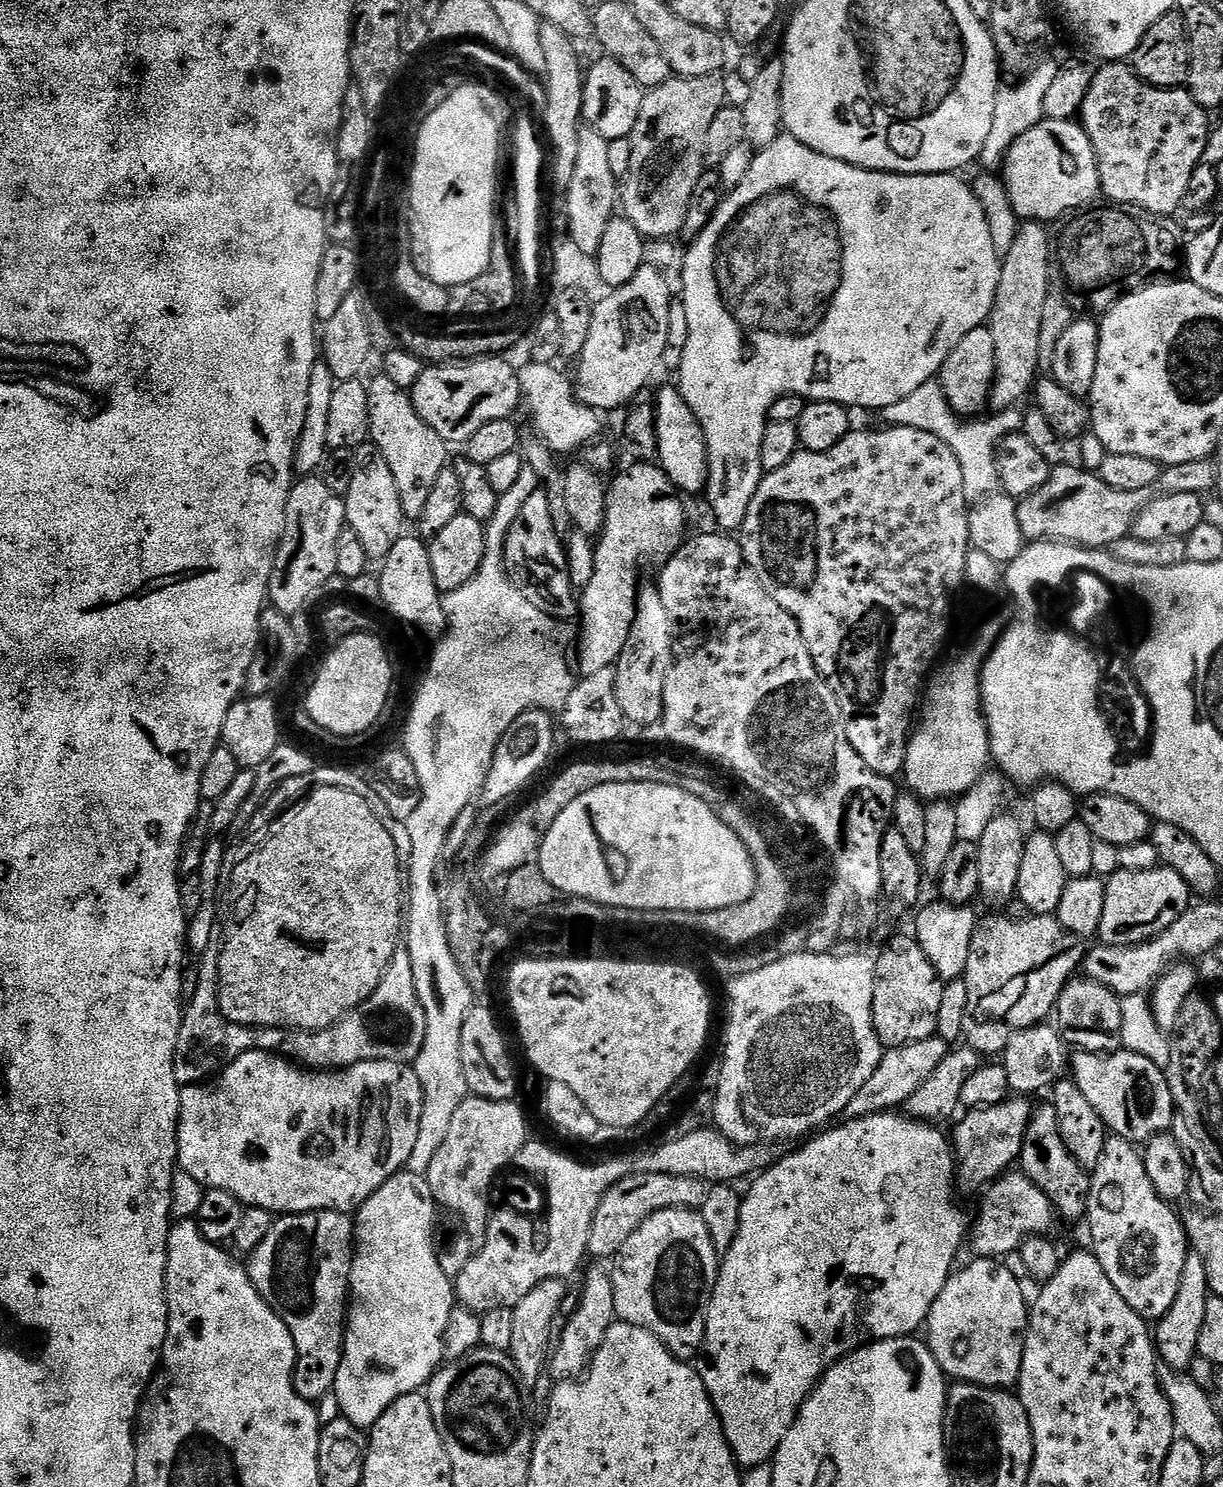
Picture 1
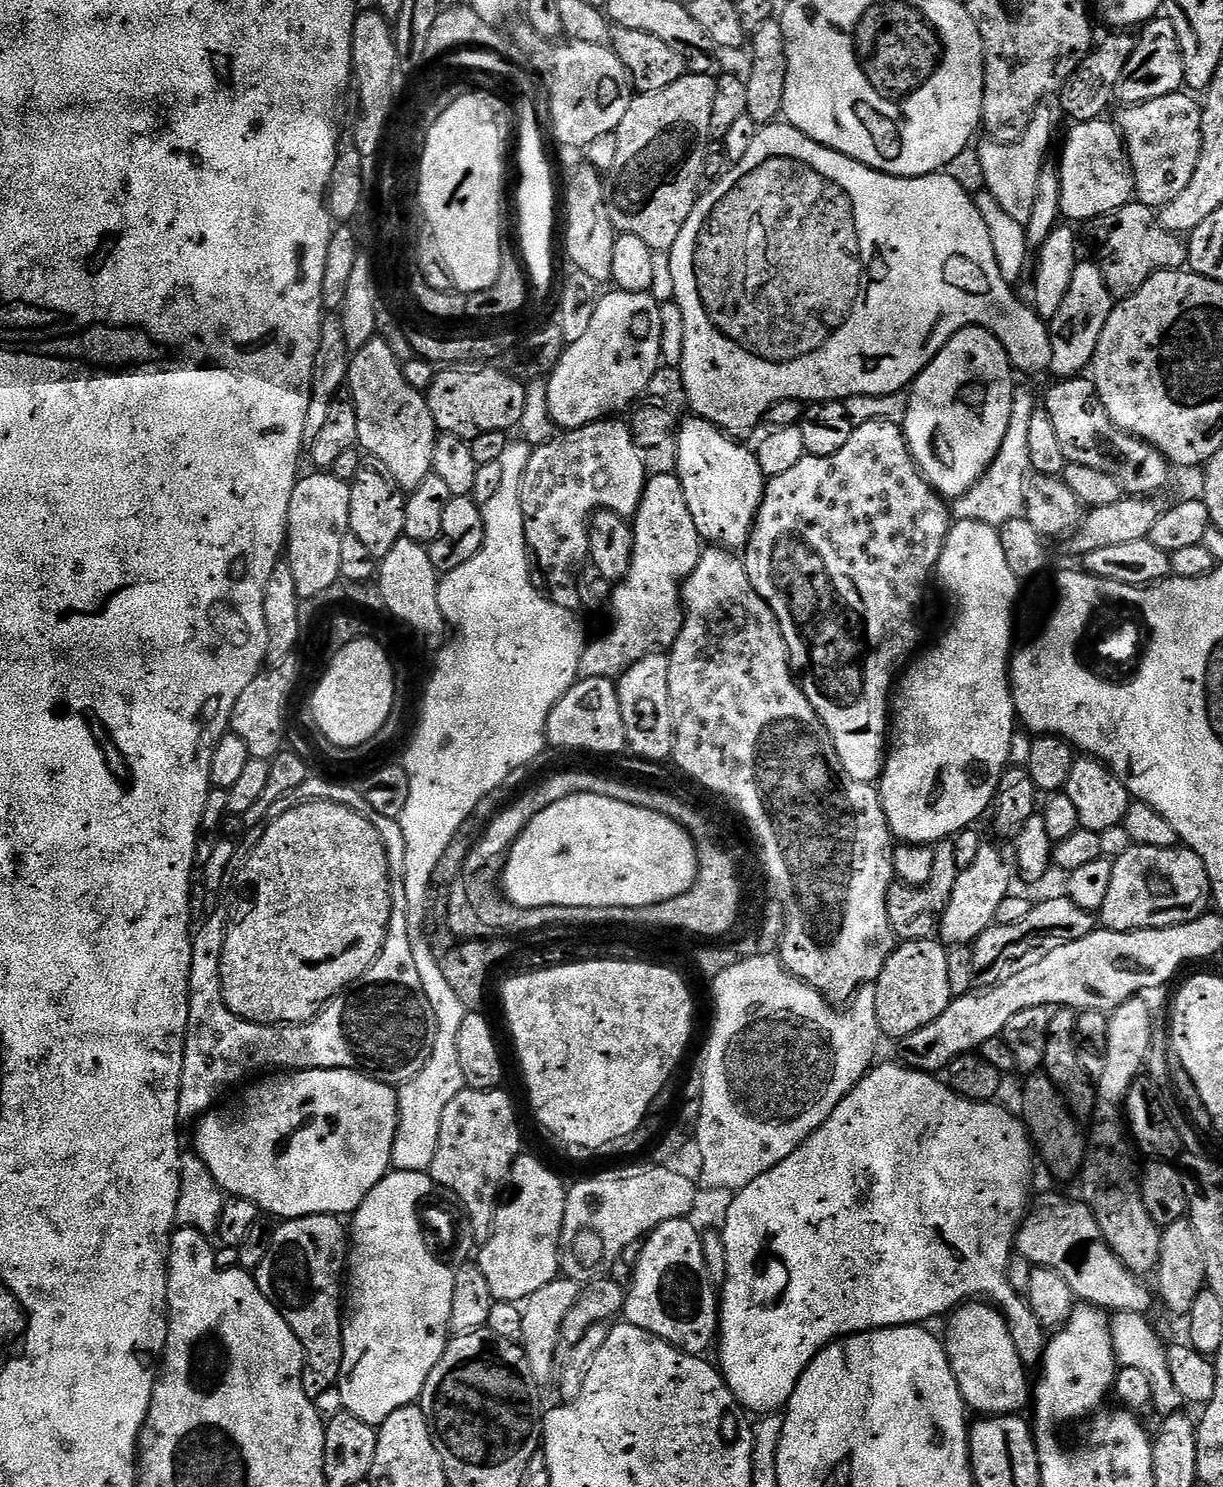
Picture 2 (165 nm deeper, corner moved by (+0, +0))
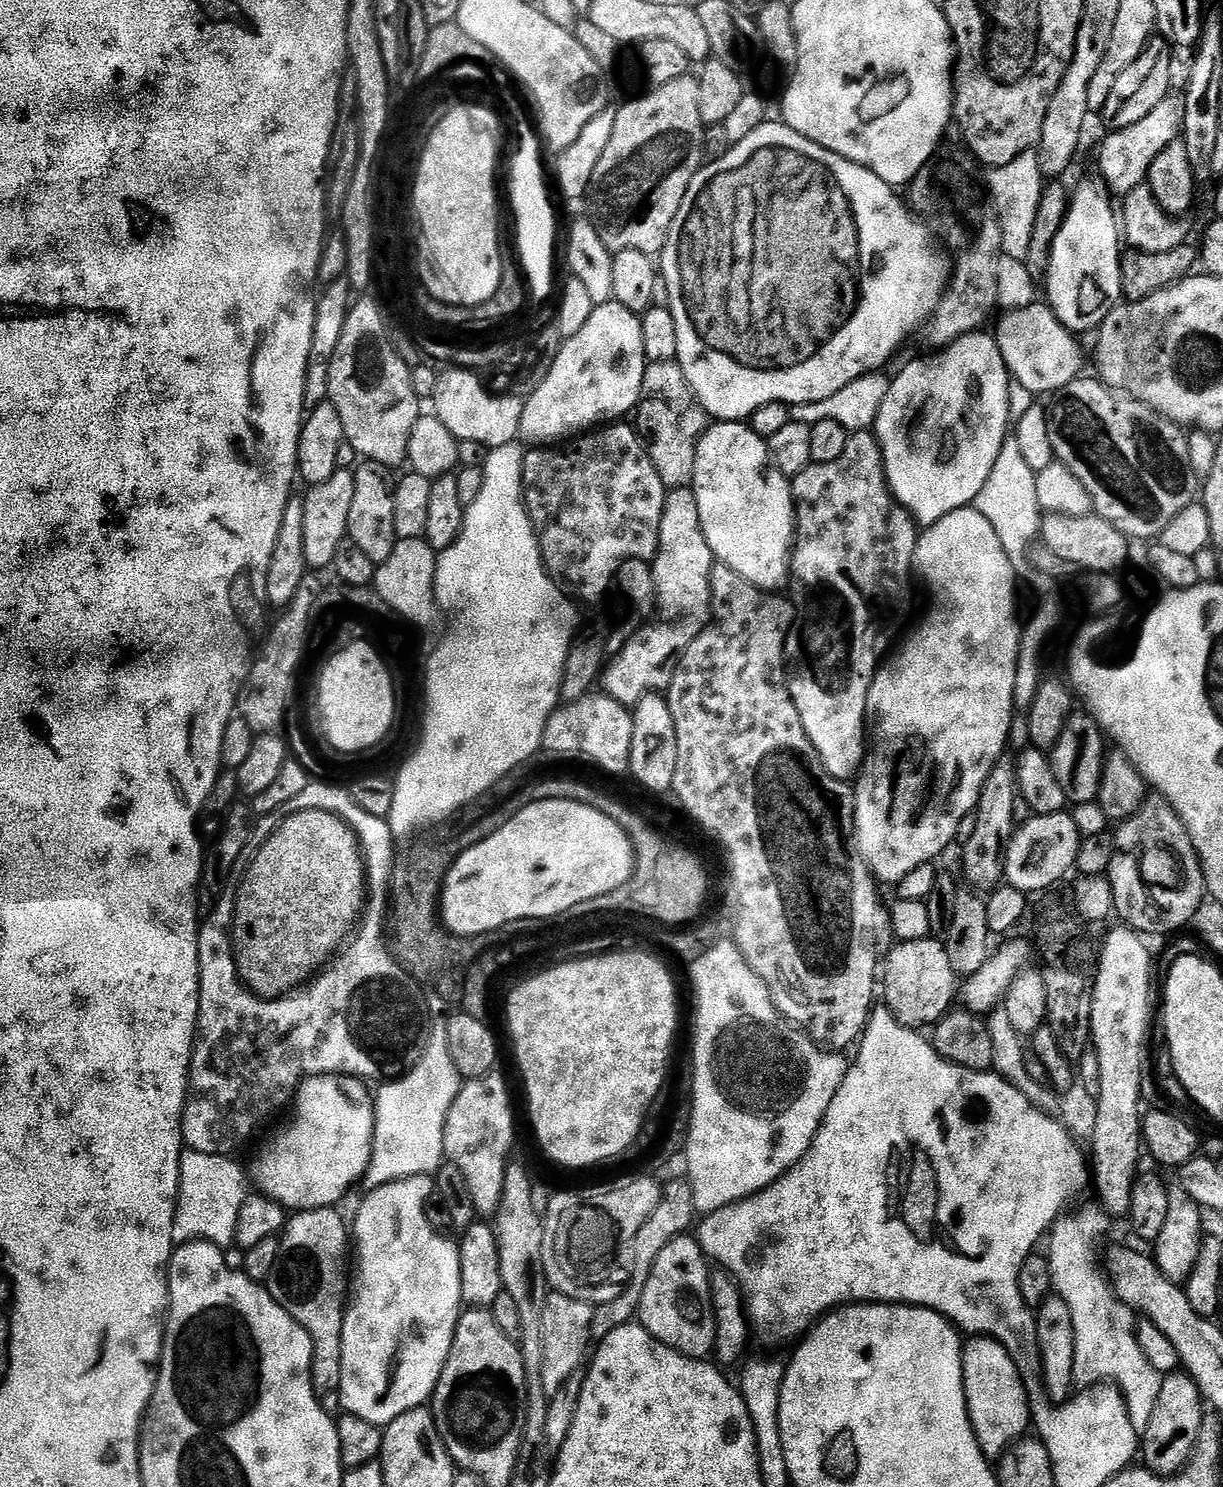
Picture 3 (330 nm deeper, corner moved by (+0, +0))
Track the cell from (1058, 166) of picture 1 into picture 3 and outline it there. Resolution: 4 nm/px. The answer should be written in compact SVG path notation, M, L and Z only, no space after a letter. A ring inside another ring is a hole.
M1169 94L1162 102L1158 103L1158 106L1154 106L1141 121L1112 130L1112 133L1101 142L1100 172L1104 175L1105 182L1108 183L1107 191L1113 197L1125 198L1135 188L1147 181L1154 158L1158 158L1158 154L1162 154L1162 150L1166 150L1166 146L1170 146L1170 142L1181 137L1185 114L1184 96Z

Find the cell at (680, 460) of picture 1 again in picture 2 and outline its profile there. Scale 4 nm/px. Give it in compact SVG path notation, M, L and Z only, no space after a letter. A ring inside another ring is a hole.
M685 415L676 430L678 458L674 475L682 482L682 494L686 494L686 506L690 506L690 518L694 518L694 526L698 526L701 541L729 550L740 550L747 545L748 536L752 533L752 524L764 497L766 477L762 474L762 466L758 466L755 451L751 447L743 448L732 440L735 439L729 433L701 416Z

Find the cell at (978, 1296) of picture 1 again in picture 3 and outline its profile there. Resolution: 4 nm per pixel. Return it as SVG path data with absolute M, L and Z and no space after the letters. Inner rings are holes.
M972 1336L962 1348L962 1374L964 1375L964 1393L966 1394L966 1406L968 1417L972 1423L972 1429L976 1440L985 1456L999 1458L1004 1451L1016 1443L1029 1431L1032 1411L1028 1408L1028 1395L1024 1389L1022 1378L1018 1374L1018 1366L1014 1366L1014 1358L997 1340L990 1336Z

